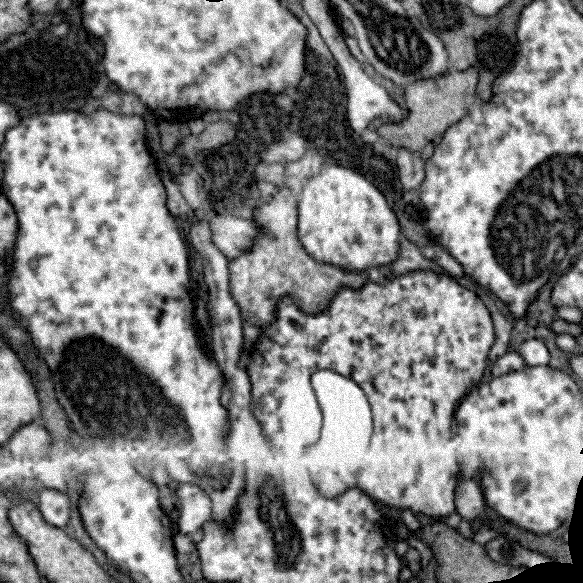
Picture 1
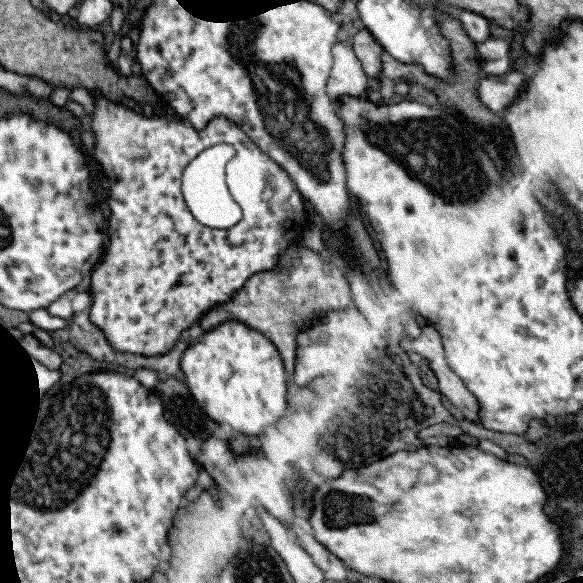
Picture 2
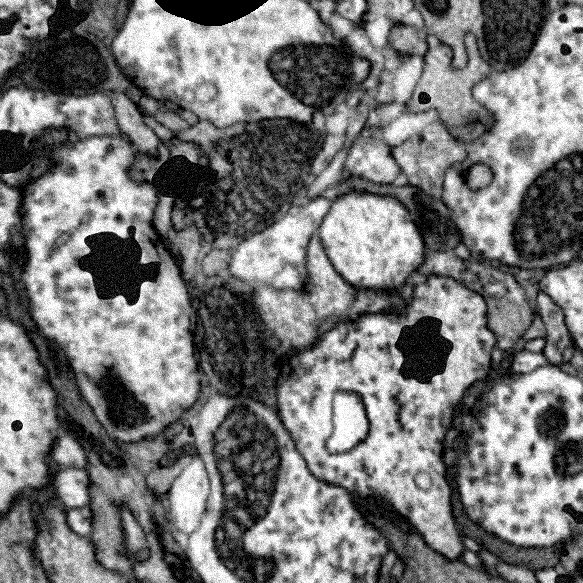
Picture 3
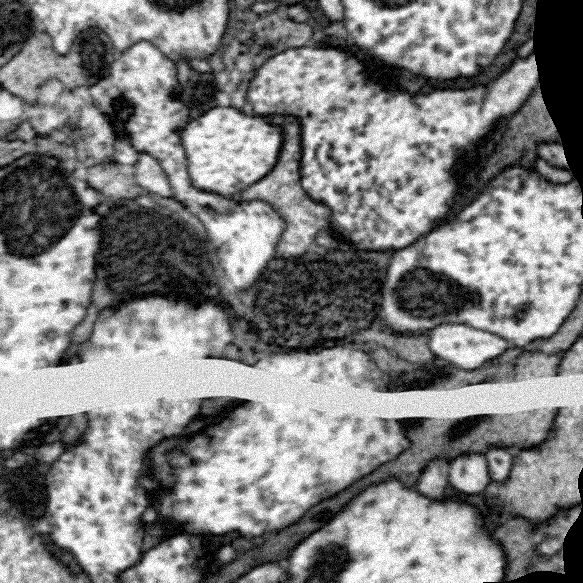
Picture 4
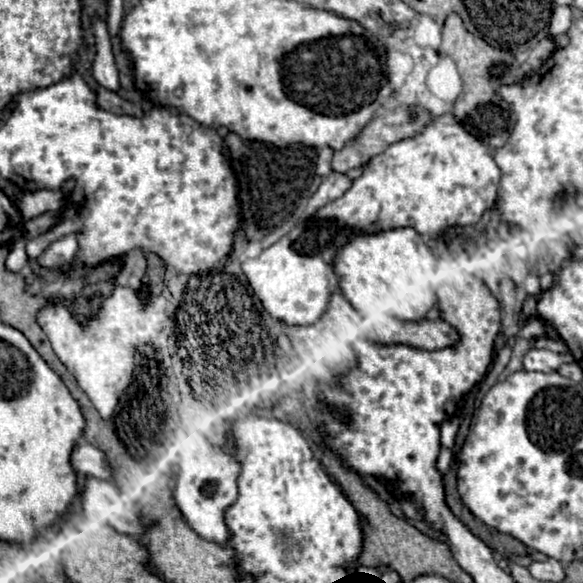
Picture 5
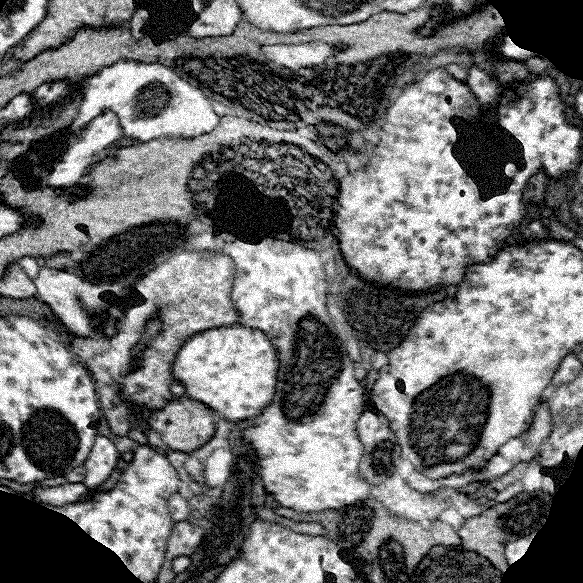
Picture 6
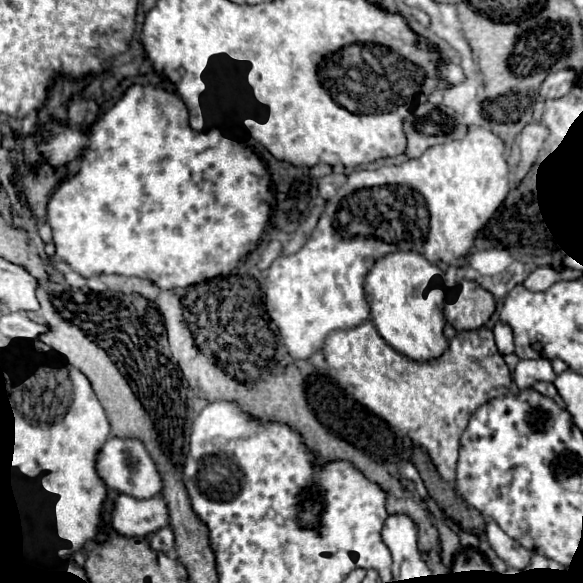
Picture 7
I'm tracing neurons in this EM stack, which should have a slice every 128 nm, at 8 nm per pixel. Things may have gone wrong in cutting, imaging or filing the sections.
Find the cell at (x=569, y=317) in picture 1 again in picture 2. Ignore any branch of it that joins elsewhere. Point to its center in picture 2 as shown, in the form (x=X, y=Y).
(x=51, y=360)

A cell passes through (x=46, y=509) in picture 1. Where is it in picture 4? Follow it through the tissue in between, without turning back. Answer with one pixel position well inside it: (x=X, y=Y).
(x=499, y=462)

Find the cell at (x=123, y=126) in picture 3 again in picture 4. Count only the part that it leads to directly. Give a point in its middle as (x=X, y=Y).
(x=48, y=453)

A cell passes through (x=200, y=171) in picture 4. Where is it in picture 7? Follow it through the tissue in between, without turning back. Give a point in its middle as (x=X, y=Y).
(x=407, y=296)

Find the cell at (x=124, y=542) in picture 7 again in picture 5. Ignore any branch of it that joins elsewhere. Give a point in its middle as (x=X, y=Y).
(x=110, y=574)

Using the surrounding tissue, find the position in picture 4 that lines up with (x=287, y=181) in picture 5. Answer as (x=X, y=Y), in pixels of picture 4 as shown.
(x=153, y=229)

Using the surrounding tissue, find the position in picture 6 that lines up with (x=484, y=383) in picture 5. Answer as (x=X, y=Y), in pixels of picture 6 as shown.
(x=111, y=393)

